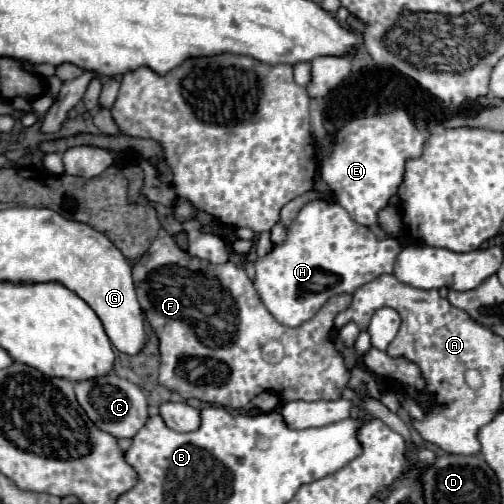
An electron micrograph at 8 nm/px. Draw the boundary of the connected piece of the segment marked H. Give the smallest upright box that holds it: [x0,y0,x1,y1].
[254,200,400,326]

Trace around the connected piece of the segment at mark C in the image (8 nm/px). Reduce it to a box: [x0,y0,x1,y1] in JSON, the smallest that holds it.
[74,374,148,438]

